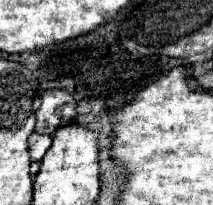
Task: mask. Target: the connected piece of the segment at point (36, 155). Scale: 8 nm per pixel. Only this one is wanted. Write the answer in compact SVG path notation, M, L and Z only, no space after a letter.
M34 131L30 135L30 139L28 139L28 149L30 149L32 161L42 161L42 157L48 151L50 143L52 143L52 137L50 135L42 135L42 133L36 133Z

